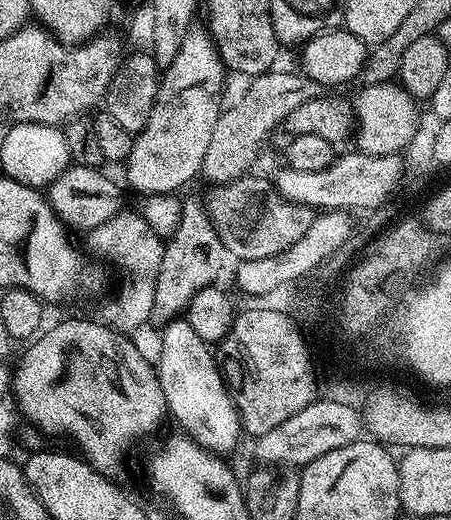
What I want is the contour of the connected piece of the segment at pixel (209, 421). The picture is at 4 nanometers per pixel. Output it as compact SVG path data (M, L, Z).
M182 317L171 320L169 324L161 328L160 335L162 335L162 348L158 351L158 359L156 358L156 370L160 389L164 389L166 405L172 419L175 419L182 426L179 428L203 450L213 453L226 453L222 451L232 450L237 445L238 438L243 438L244 432L242 423L238 419L238 410L230 396L230 390L226 388L226 380L222 377L215 352L214 355L210 352L213 350L207 343L200 341L200 337L196 337L192 325L188 325Z

